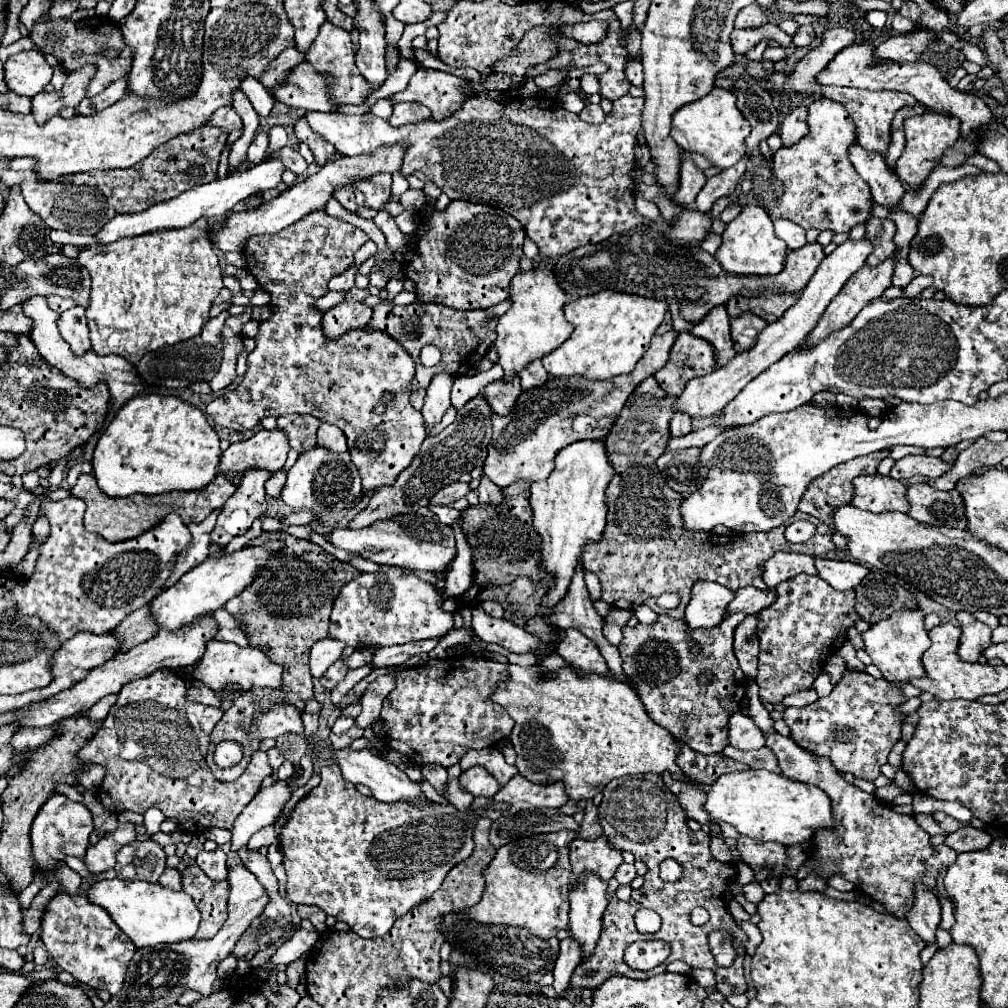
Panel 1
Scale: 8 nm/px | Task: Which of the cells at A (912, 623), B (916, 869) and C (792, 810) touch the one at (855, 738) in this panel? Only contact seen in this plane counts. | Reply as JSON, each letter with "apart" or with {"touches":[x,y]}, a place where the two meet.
{"A":{"touches":[888,681]},"B":{"touches":[816,754]},"C":"apart"}

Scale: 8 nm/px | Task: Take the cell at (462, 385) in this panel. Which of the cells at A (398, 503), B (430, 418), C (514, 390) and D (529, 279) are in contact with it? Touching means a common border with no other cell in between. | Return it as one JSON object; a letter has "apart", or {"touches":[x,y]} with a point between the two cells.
{"A":{"touches":[468,399]},"B":{"touches":[450,390]},"C":{"touches":[490,383]},"D":{"touches":[502,369]}}

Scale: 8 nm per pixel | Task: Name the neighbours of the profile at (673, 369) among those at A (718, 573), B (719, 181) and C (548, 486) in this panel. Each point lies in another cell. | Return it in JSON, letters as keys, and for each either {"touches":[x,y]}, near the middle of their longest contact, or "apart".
{"A":{"touches":[661,387]},"B":"apart","C":"apart"}

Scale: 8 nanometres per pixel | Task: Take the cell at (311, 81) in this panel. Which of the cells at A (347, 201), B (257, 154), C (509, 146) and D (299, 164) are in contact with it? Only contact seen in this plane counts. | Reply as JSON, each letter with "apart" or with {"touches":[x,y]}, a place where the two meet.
{"A":"apart","B":"apart","C":{"touches":[320,111]},"D":"apart"}

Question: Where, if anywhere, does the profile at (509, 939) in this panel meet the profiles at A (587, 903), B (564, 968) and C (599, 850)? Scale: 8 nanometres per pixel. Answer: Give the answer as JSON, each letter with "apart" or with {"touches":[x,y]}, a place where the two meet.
{"A":{"touches":[568,908]},"B":{"touches":[556,956]},"C":{"touches":[569,863]}}

